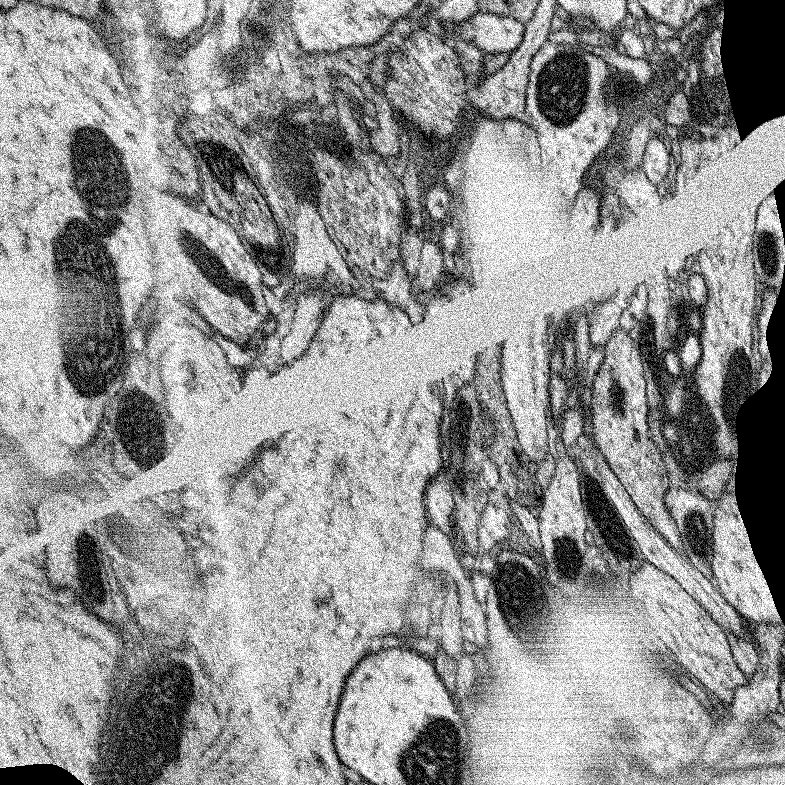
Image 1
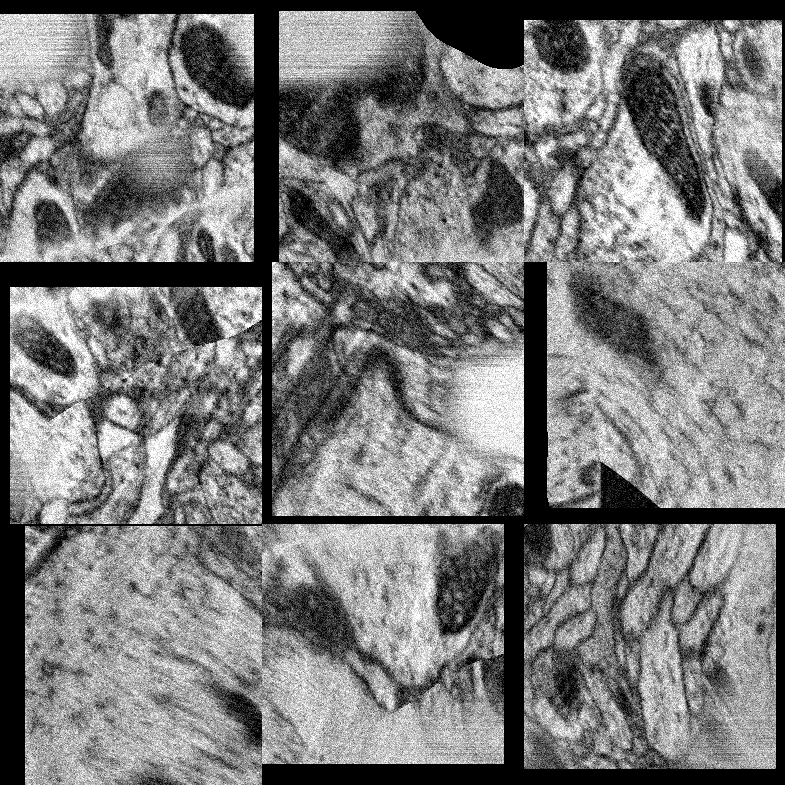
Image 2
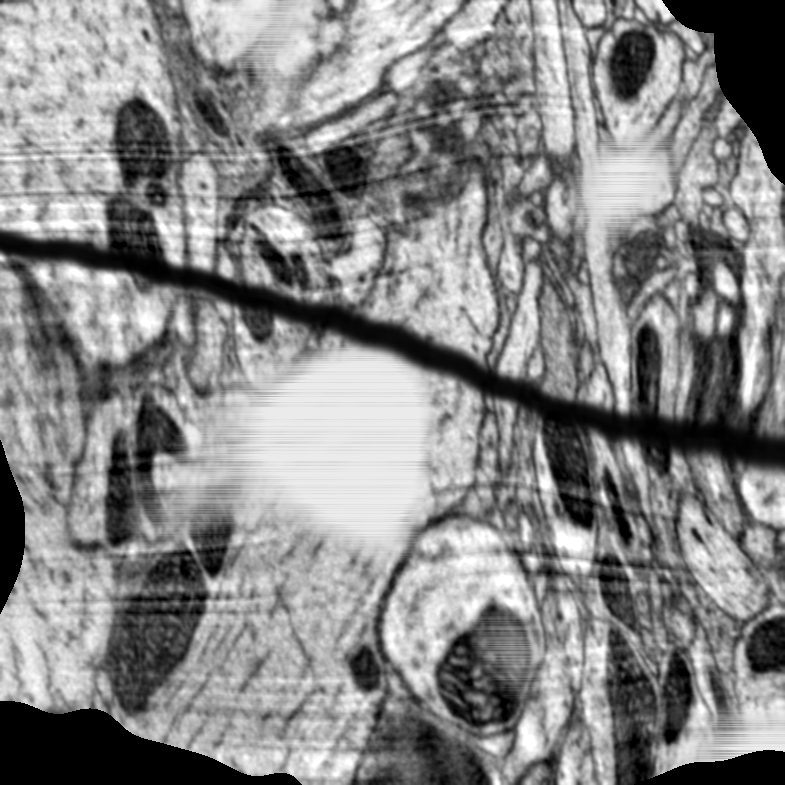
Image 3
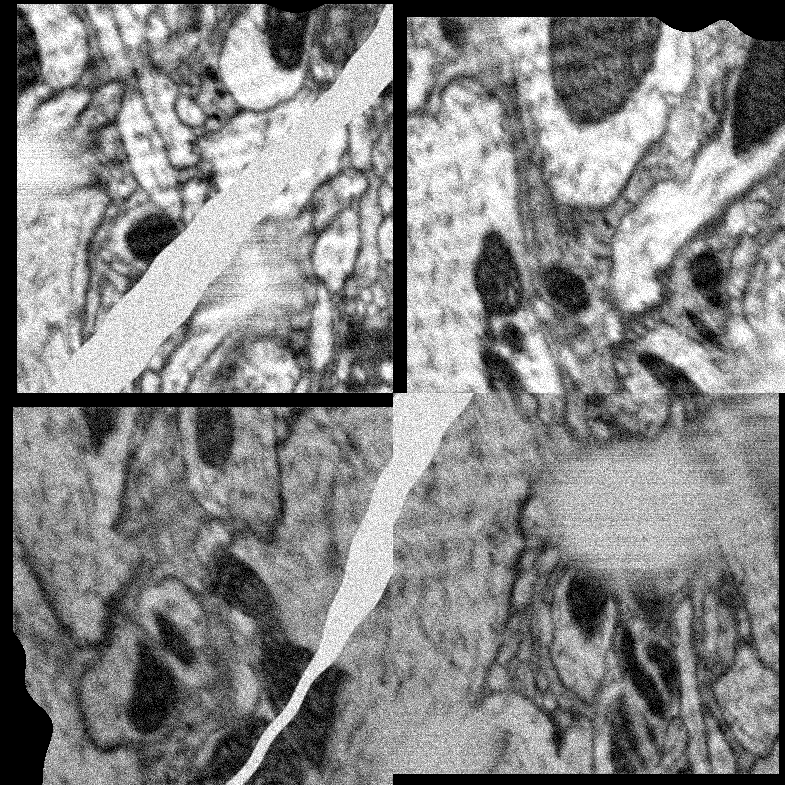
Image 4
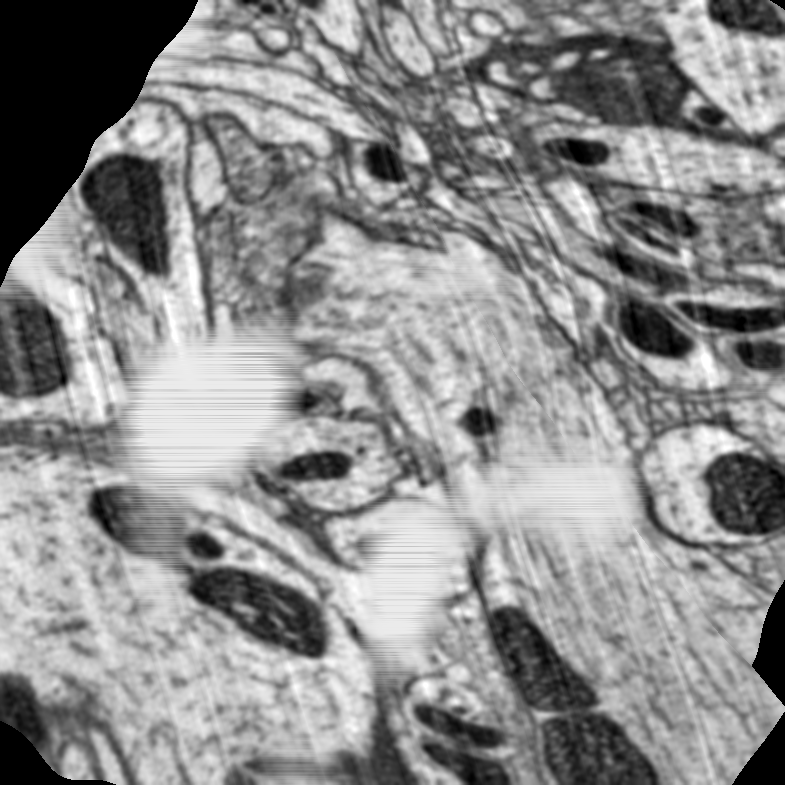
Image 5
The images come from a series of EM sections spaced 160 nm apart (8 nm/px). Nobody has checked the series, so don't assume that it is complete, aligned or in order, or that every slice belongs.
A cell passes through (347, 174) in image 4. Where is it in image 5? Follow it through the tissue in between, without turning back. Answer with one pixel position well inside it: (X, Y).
(369, 5)

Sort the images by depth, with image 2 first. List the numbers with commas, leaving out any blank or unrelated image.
2, 1, 3, 5, 4

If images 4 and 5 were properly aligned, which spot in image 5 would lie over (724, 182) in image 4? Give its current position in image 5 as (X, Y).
(174, 310)

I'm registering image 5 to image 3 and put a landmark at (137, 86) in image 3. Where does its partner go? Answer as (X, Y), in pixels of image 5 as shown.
(90, 478)

